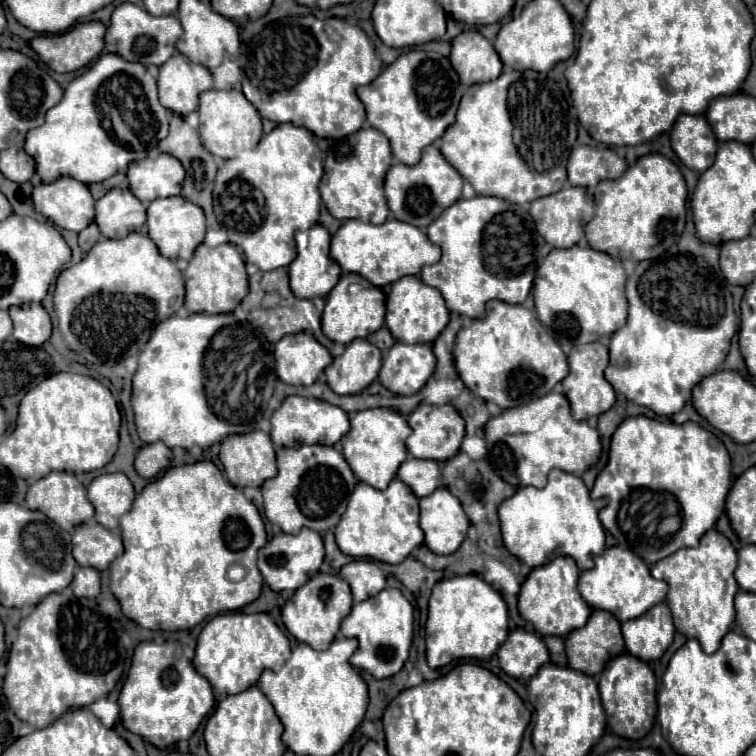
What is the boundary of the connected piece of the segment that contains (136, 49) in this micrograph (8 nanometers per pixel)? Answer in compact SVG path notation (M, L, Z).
M124 2L112 14L112 22L106 30L106 50L130 62L140 62L146 66L150 64L160 66L176 52L176 40L180 36L182 36L182 26L178 24L176 16L156 18L156 16L150 16L144 8Z

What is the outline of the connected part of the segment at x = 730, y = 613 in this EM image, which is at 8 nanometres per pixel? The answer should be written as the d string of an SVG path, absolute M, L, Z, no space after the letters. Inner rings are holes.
M716 528L702 536L700 546L682 548L652 566L652 576L668 582L670 586L666 602L672 610L676 630L688 638L698 640L706 654L712 654L720 648L722 636L734 622L734 594L738 592L734 570L736 550Z

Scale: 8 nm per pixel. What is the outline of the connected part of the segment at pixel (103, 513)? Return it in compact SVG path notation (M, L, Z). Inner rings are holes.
M122 472L102 474L88 486L88 500L94 504L96 522L104 528L118 530L118 520L132 508L134 488Z

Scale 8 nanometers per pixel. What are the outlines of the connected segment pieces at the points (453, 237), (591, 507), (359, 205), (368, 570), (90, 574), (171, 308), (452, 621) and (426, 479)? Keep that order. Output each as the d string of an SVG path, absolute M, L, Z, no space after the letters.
M476 196L472 200L460 198L456 204L446 208L446 212L442 212L442 216L434 220L434 224L428 226L428 238L442 248L442 258L438 264L422 268L422 282L442 292L448 310L454 310L468 318L482 318L484 304L488 300L522 304L532 288L538 266L538 248L542 242L534 228L534 222L526 214L528 212L524 212L520 206L494 196Z
M552 470L546 476L544 488L520 486L514 496L498 506L504 546L530 568L538 568L554 556L570 556L580 570L590 570L594 566L594 556L602 554L606 548L606 534L598 518L604 506L604 500L590 498L579 474Z
M362 128L342 140L336 140L324 160L320 194L328 212L338 220L356 218L370 224L386 222L390 210L384 196L384 176L392 166L388 138L376 128Z
M354 560L340 568L340 576L350 584L354 602L362 602L370 596L376 596L386 588L386 576L376 562Z
M76 568L76 574L70 586L76 596L94 598L101 591L100 572L94 568Z
M132 232L122 240L100 238L78 264L60 272L54 288L54 312L58 316L58 328L68 348L92 364L114 364L120 358L138 356L154 328L172 316L182 306L182 302L182 272L170 258L160 256L156 244L140 232Z
M454 576L432 588L426 620L426 660L430 668L442 668L458 658L490 658L508 636L508 608L482 576Z
M408 458L398 468L398 478L412 490L414 496L422 498L432 494L436 488L442 486L442 476L438 464L434 460L418 460Z

